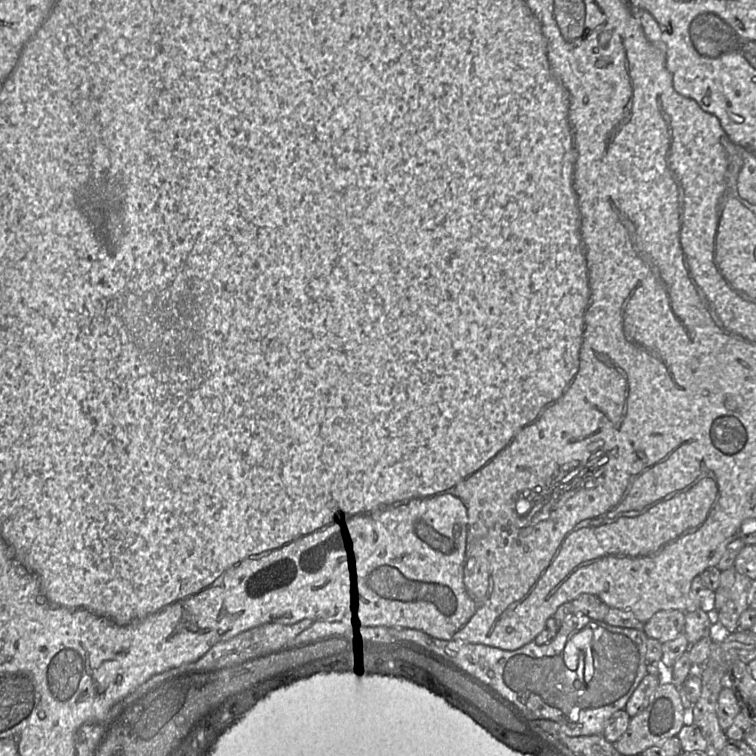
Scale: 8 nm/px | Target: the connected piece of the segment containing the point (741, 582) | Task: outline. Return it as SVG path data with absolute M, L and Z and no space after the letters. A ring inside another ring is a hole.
M732 567L721 572L720 584L715 589L714 596L714 608L718 613L719 623L730 633L739 630L739 618L740 615L749 608L750 597L755 591L755 581L752 581L749 577L740 574Z

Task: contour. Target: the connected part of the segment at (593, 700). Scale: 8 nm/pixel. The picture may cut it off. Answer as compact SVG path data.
M571 614L561 623L556 636L547 644L539 645L534 641L516 650L503 650L480 643L443 640L434 638L425 632L404 627L387 627L377 623L363 621L314 621L310 627L294 637L288 646L321 637L342 638L379 638L382 641L410 640L428 648L442 657L492 685L503 696L514 702L529 720L549 719L561 724L563 731L569 736L586 736L602 734L606 722L625 706L648 674L646 668L646 642L649 637L644 630L611 626L605 621L590 619L585 615Z

